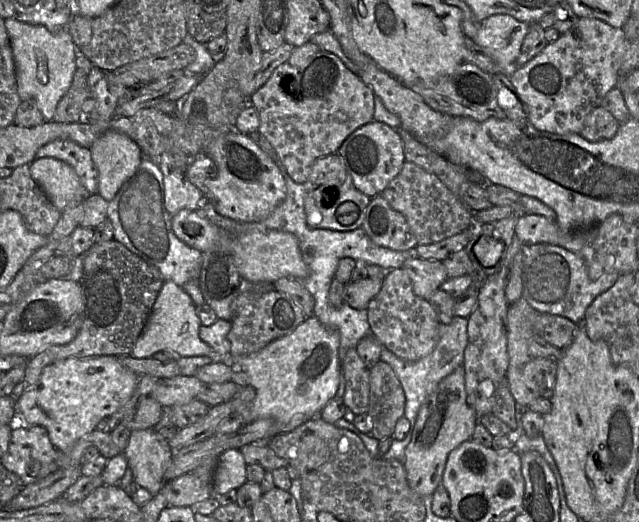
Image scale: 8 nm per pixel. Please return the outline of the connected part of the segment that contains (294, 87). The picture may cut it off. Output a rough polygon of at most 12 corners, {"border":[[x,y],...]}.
{"border":[[320,50],[249,97],[257,131],[305,183],[374,121],[375,94]]}

